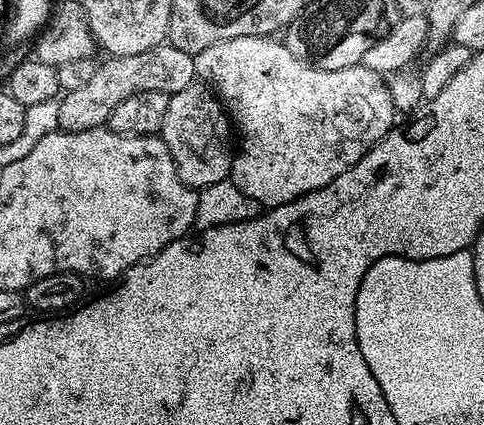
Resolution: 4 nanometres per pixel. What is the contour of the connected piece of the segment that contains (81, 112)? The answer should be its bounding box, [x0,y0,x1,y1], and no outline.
[57,44,198,134]

